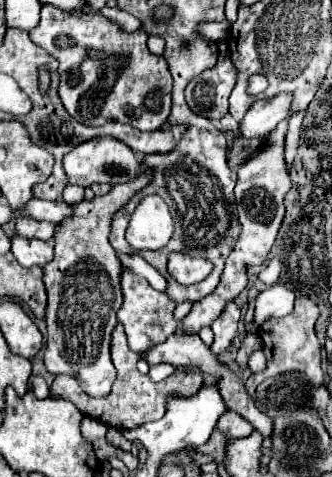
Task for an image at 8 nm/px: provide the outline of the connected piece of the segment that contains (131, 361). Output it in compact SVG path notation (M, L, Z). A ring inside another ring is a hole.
M118 322L114 332L112 332L112 342L110 342L110 352L112 352L112 362L118 370L118 378L112 386L112 392L106 398L92 398L86 392L80 390L80 384L74 376L62 376L58 374L50 386L50 398L62 398L70 400L78 406L78 410L86 416L94 416L102 420L104 424L112 428L126 428L134 430L134 426L142 426L144 422L156 421L162 418L166 412L166 396L189 397L200 388L200 374L194 372L174 372L168 376L164 382L152 382L148 374L140 374L136 368L138 354L128 348L128 338L126 332L122 330L122 324Z

